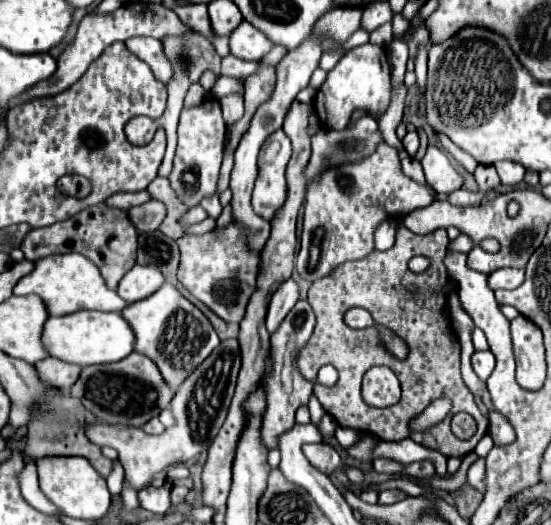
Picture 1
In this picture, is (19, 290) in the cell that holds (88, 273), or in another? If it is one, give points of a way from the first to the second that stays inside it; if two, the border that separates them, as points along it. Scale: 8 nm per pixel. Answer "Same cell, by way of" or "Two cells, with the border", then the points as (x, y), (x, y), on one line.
Same cell, by way of (68, 283), (34, 283)

